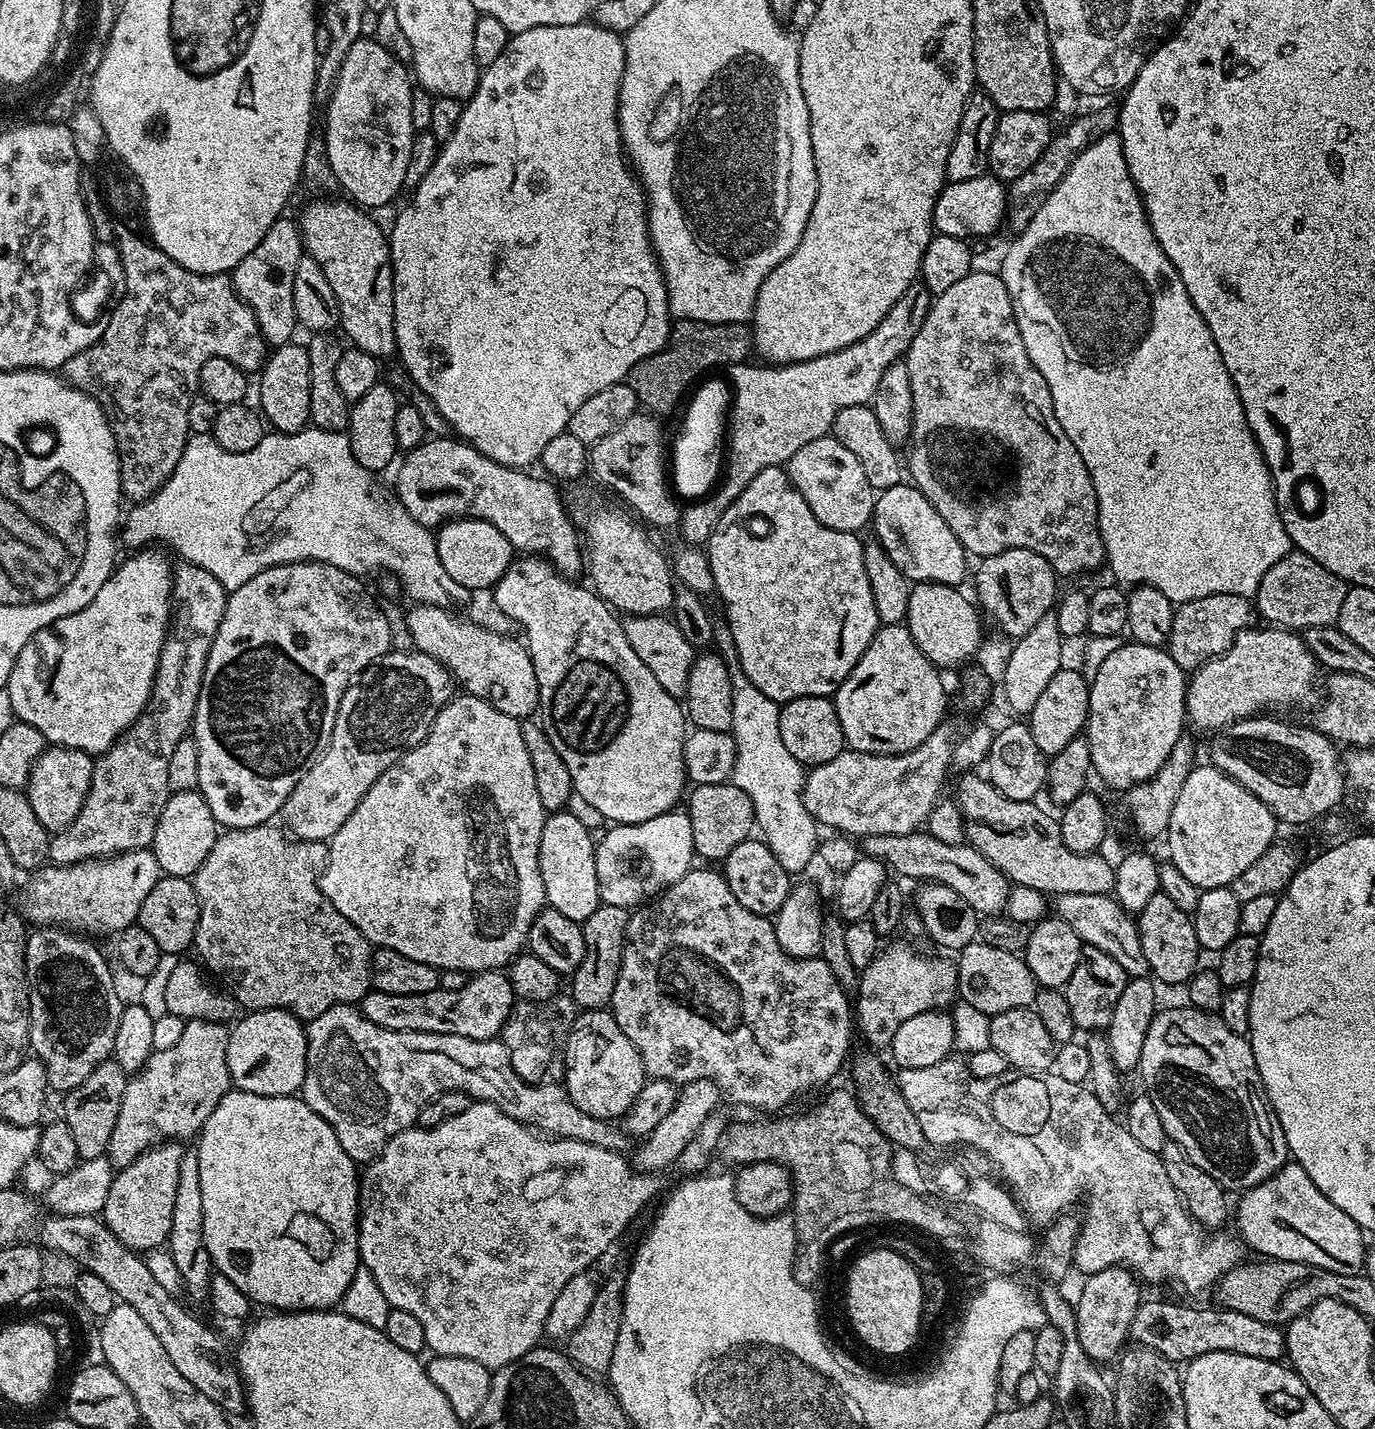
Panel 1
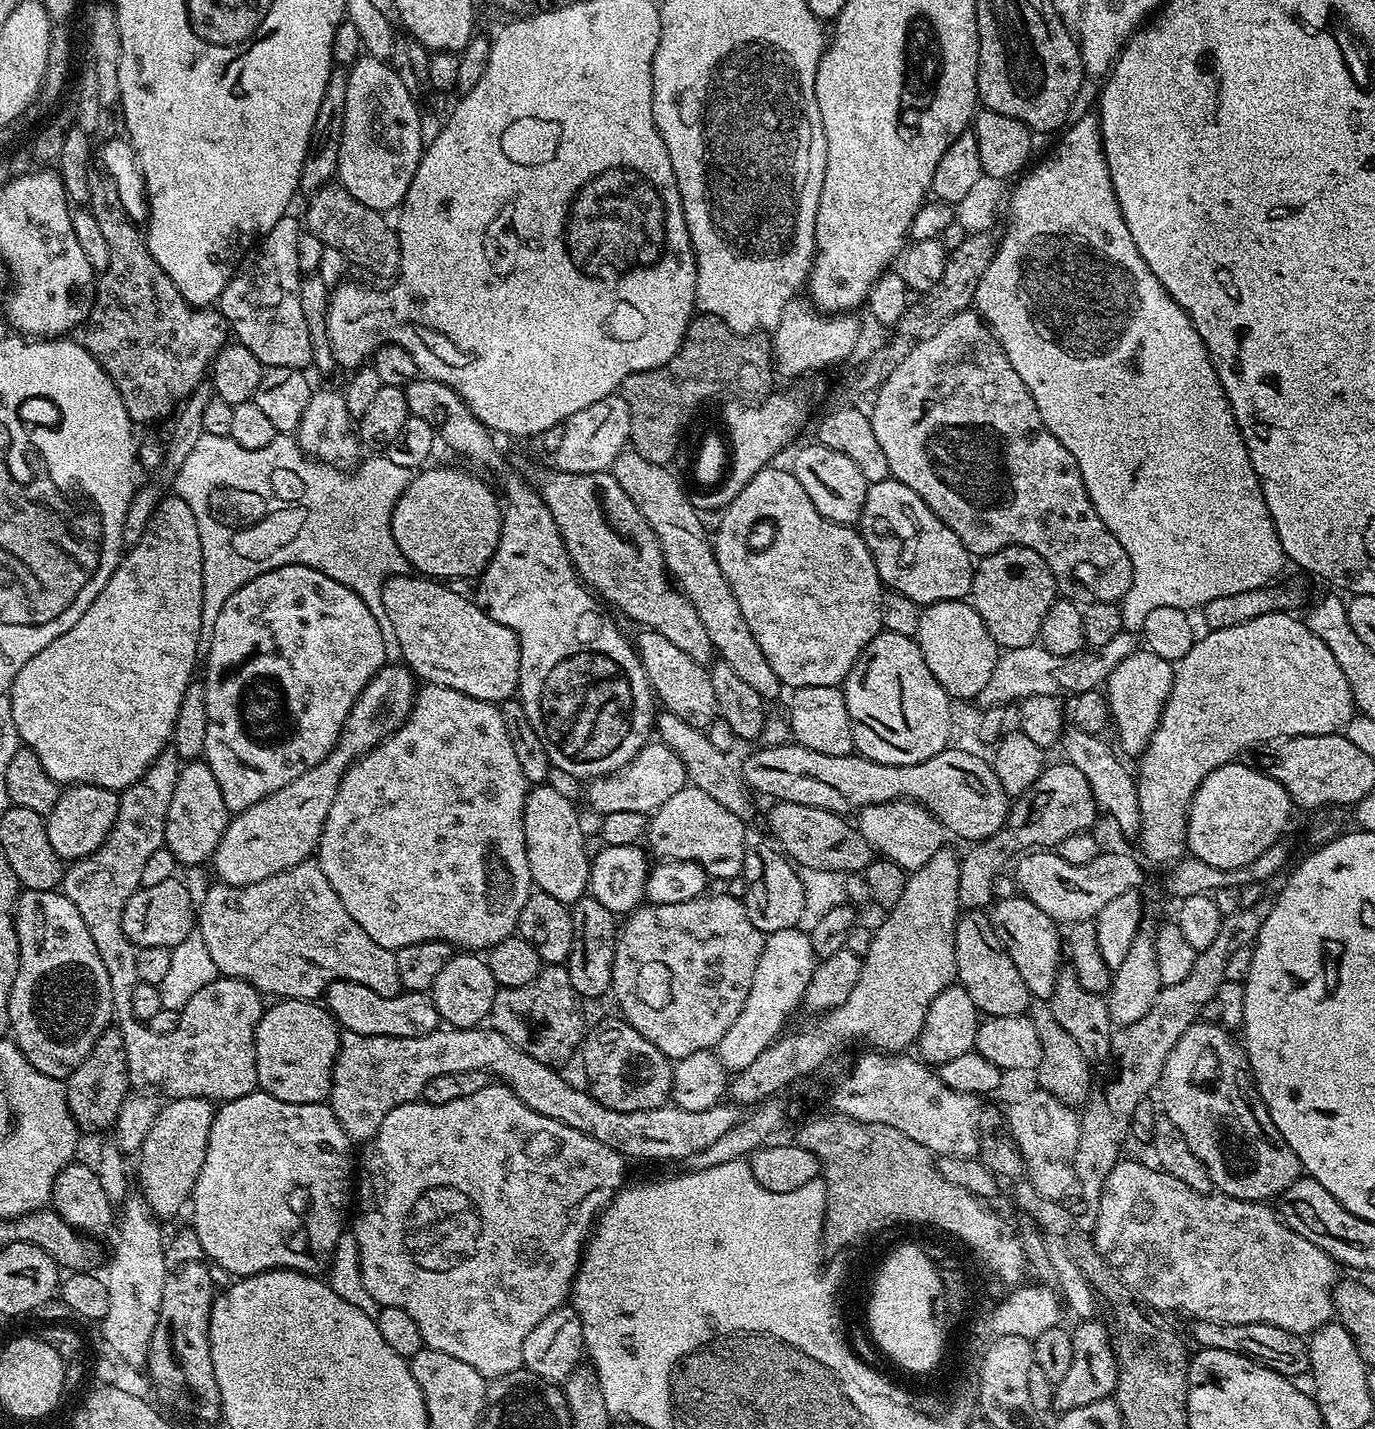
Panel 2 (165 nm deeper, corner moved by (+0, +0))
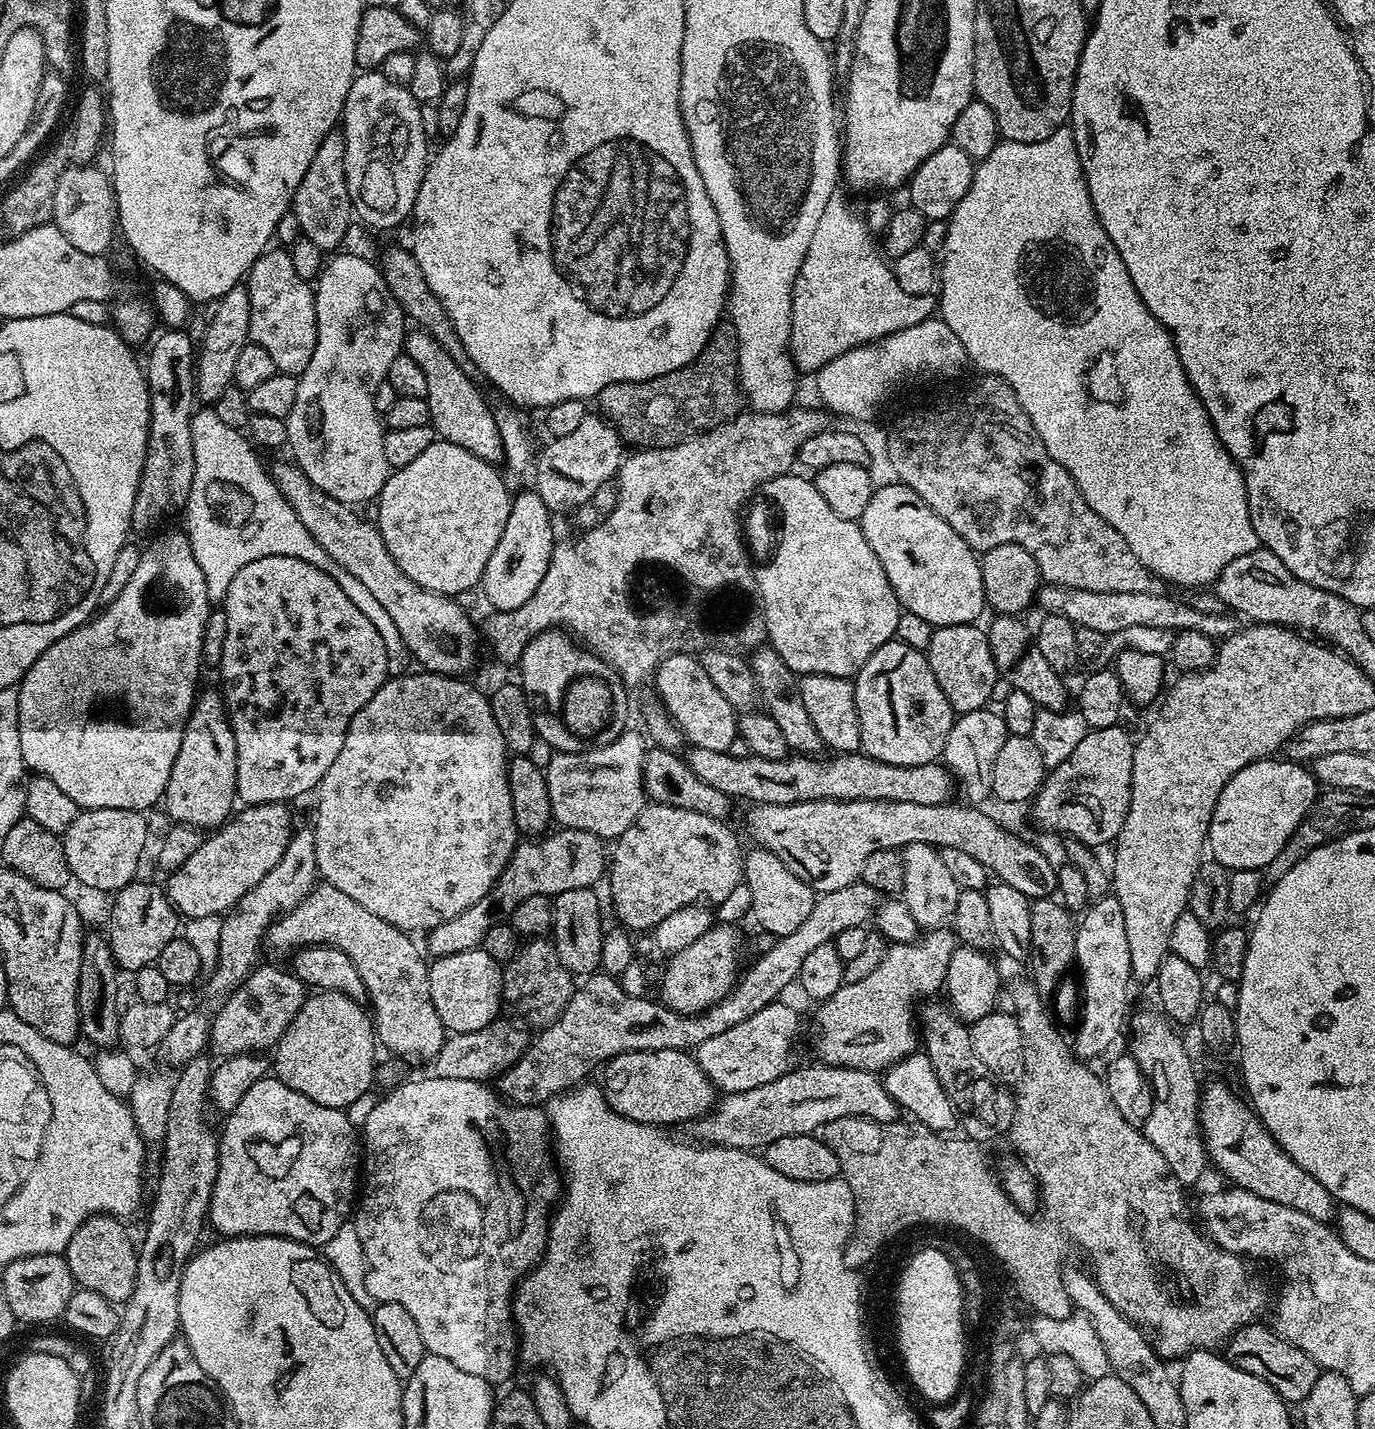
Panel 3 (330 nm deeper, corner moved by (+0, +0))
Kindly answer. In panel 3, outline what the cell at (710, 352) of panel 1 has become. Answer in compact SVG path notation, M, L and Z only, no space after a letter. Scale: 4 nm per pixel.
M721 322L708 339L708 345L694 362L674 370L670 374L655 376L649 380L623 380L601 390L599 411L629 445L637 449L651 444L668 444L698 428L702 418L694 418L692 410L704 412L704 398L726 398L728 390L740 390L736 366L736 327L731 322Z

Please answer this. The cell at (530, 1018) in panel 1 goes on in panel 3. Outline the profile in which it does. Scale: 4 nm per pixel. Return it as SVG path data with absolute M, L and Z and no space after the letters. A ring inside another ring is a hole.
M532 938L521 943L516 957L503 965L504 999L521 1016L521 1021L547 1026L557 1020L562 1010L570 1002L574 991L574 977L562 966L556 945L548 938ZM573 983L573 984L572 984ZM524 1019L524 1020L523 1020Z

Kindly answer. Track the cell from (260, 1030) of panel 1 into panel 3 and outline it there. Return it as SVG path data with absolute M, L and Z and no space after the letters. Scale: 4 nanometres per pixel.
M316 990L305 999L298 1014L294 1014L294 1022L288 1024L282 1038L274 1045L274 1076L286 1086L290 1086L290 1090L306 1094L310 1102L318 1102L318 1106L346 1110L354 1102L358 1102L358 1098L369 1095L368 1087L372 1084L372 1074L376 1070L376 1048L378 1049L378 1041L374 1020L364 1004L346 998L346 994L341 992Z

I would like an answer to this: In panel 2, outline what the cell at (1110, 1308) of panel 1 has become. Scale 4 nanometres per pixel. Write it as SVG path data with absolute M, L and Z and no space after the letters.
M1099 1319L1080 1320L1077 1328L1071 1329L1074 1342L1074 1362L1070 1370L1054 1386L1052 1408L1057 1413L1086 1406L1095 1400L1109 1399L1115 1393L1118 1370L1116 1351L1112 1348L1112 1332L1107 1323L1099 1324Z

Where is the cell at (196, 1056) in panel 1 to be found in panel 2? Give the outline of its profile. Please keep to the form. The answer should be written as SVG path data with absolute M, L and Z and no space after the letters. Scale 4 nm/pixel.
M169 746L158 754L158 758L144 771L144 776L138 783L130 785L120 793L118 818L110 830L107 842L98 850L94 850L94 854L81 860L71 861L67 865L62 891L66 898L70 898L70 902L74 902L78 914L82 914L86 930L89 931L94 946L97 947L98 956L106 968L106 974L109 975L114 1016L126 1042L129 1081L137 1089L159 1090L168 1098L201 1096L213 1102L227 1102L242 1098L246 1094L257 1091L258 1088L254 1034L256 1024L262 1018L266 1007L265 997L260 991L250 986L250 982L245 980L217 975L216 980L210 982L210 986L202 986L202 990L198 990L198 994L194 994L190 1002L186 1002L186 1006L179 1011L180 1017L174 1030L166 1034L158 1034L150 1030L145 1021L139 1020L134 1015L131 1005L131 999L134 998L134 986L139 983L138 969L135 968L137 947L130 942L122 927L122 910L126 910L126 902L141 888L142 870L146 867L150 854L164 847L166 814L170 810L170 798L174 798L174 786L178 786L178 774L181 767L180 755L175 748Z

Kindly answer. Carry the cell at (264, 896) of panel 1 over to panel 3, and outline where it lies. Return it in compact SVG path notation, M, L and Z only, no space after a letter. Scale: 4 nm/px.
M323 882L317 883L311 892L305 894L296 908L290 909L269 925L266 935L267 947L277 948L285 954L297 948L307 948L309 944L325 944L342 950L342 954L354 962L368 991L367 1003L374 1017L377 1041L404 1060L431 1062L444 1045L446 1030L442 1026L442 1018L438 1018L438 1010L434 1010L434 1002L430 1002L429 961L421 949L421 953L416 949L412 940L415 939L409 933L390 926L390 922L378 918L378 914L370 914L370 910L365 910L360 903L354 902L354 898L342 894L342 890Z

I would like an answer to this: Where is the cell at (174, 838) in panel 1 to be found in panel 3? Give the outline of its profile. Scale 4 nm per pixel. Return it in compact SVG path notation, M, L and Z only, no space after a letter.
M201 691L196 697L188 725L182 734L182 746L178 746L178 758L174 758L174 766L166 782L162 808L168 811L169 821L188 824L191 828L201 830L215 830L233 815L232 803L237 803L237 800L236 747L232 724L228 720L228 709L224 707L224 697L219 691Z

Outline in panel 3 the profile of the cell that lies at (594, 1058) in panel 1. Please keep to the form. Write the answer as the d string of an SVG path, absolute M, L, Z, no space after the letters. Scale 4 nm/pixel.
M687 1051L624 1052L609 1060L603 1072L607 1107L640 1124L668 1126L664 1124L695 1122L712 1111L718 1100L717 1088L706 1078L695 1055Z

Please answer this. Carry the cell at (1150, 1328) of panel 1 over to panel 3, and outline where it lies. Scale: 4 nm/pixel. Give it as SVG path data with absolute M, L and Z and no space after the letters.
M1253 1322L1239 1328L1226 1341L1226 1358L1238 1370L1262 1378L1289 1405L1299 1405L1310 1394L1314 1382L1318 1382L1321 1369L1298 1346L1294 1346L1284 1336L1279 1336L1271 1327L1263 1328L1260 1322Z

